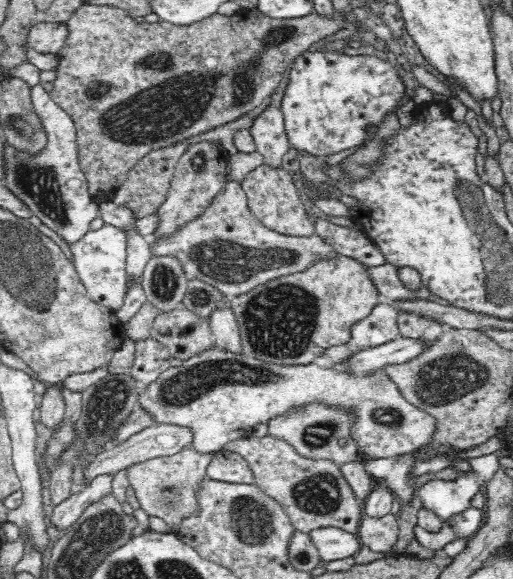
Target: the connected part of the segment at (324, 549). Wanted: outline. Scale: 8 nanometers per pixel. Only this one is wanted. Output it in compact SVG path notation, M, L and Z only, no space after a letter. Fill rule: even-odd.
M320 528L309 531L322 561L335 561L356 556L362 544L357 534L338 528Z

